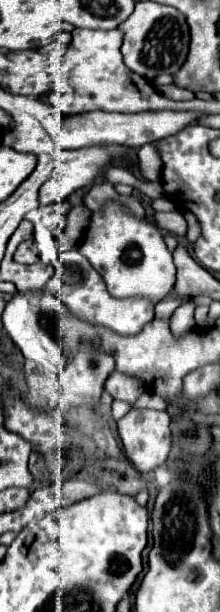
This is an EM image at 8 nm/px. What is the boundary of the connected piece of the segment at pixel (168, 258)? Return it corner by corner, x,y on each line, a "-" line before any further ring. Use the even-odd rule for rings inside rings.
108,203
102,211
92,213
86,239
80,245
80,253
102,275
108,291
114,297
146,297
154,303
172,293
176,283
176,267
172,253
168,253
162,233
146,219
136,219
120,203

